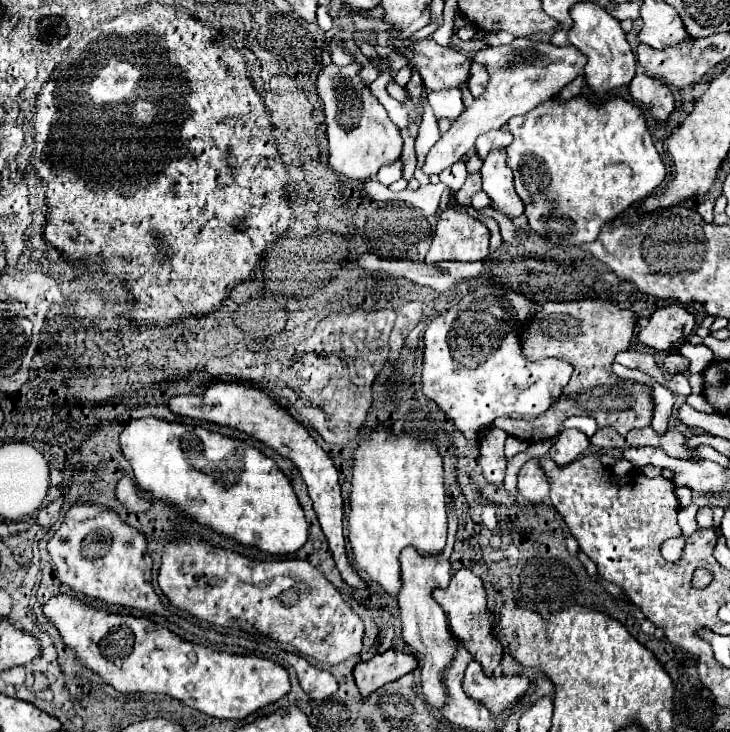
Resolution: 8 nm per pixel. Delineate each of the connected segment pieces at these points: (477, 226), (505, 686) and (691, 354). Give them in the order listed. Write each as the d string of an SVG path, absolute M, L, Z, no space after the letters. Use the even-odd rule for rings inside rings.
M470 173L466 183L462 185L462 189L454 193L454 205L438 215L438 227L436 227L430 251L426 255L426 263L436 263L436 261L442 261L442 259L482 261L488 255L490 231L488 231L488 227L484 223L480 223L480 221L476 221L474 217L468 215L470 197L474 193L478 193L478 191L482 191L482 177L480 177L480 173Z
M472 661L466 667L464 675L464 691L474 701L480 701L492 715L510 713L514 703L520 699L522 693L530 687L528 677L486 677L480 663Z
M684 343L680 347L680 353L690 361L690 373L702 373L714 361L714 355L706 345Z

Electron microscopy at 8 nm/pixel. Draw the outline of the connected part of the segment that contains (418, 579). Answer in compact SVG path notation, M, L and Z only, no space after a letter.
M450 513L448 515L448 543L444 547L444 557L436 561L436 557L420 557L416 549L404 549L400 555L400 565L402 565L402 577L404 577L404 591L400 591L398 605L400 605L400 617L402 617L402 639L404 643L412 649L412 655L420 663L420 685L422 685L422 695L424 701L436 709L444 711L446 701L448 701L448 689L442 679L442 671L452 665L456 659L456 639L452 637L446 615L440 609L440 605L434 601L432 591L434 589L446 589L450 583L450 553L454 547L454 535L456 535L456 517Z

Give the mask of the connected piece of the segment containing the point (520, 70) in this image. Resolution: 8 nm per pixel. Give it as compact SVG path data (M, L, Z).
M506 31L489 33L487 40L498 47L490 45L474 55L472 61L484 63L490 71L488 89L478 99L474 99L474 103L452 123L448 133L444 133L440 141L428 151L420 167L426 175L440 175L444 169L448 169L472 151L478 135L492 129L500 129L508 123L510 117L524 115L532 111L538 103L552 99L564 85L574 81L584 71L586 57L576 47L556 47L552 43L544 43L530 37L514 38Z

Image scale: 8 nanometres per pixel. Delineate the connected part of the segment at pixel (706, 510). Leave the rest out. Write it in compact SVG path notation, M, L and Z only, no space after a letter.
M702 507L702 509L698 509L698 517L696 517L696 521L698 521L698 527L704 527L704 529L714 527L714 521L712 521L712 509L710 509L710 507Z

